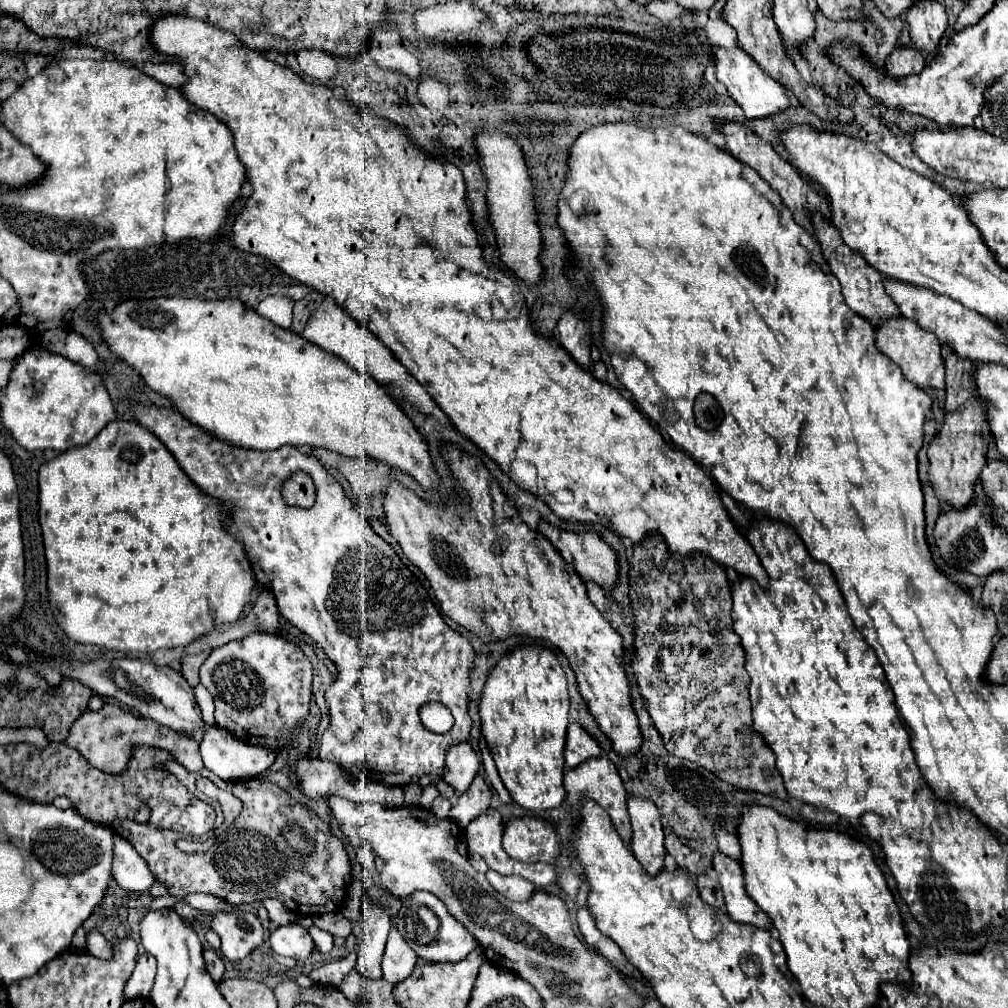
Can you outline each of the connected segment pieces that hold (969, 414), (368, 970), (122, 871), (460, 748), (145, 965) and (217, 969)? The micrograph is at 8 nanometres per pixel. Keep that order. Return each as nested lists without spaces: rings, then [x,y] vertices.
[[[951,352],[945,358],[947,366],[947,400],[945,400],[945,424],[939,428],[937,438],[929,446],[929,480],[933,482],[941,506],[951,508],[951,506],[965,506],[971,500],[973,494],[973,484],[985,466],[985,452],[989,444],[989,426],[987,426],[987,410],[985,402],[979,398],[975,392],[975,370],[977,362],[973,360],[963,360],[955,352]]]
[[[373,902],[363,908],[360,926],[362,933],[355,970],[359,970],[365,980],[377,980],[381,976],[381,956],[391,930],[391,918],[385,914],[381,902]]]
[[[113,834],[113,840],[115,844],[113,844],[111,874],[115,882],[127,892],[137,892],[137,894],[145,892],[153,884],[147,864],[125,838],[119,838],[119,834]]]
[[[465,740],[465,742],[449,746],[447,756],[445,756],[443,780],[451,784],[457,794],[463,794],[467,790],[477,770],[479,770],[479,758],[471,742]]]
[[[141,954],[125,986],[125,996],[127,998],[137,998],[137,996],[147,998],[153,986],[153,978],[155,978],[155,958],[151,958],[149,954]]]
[[[207,948],[205,952],[203,952],[203,958],[205,958],[205,966],[207,966],[207,972],[211,974],[211,978],[219,984],[221,982],[221,976],[223,976],[223,972],[225,972],[225,966],[223,966],[223,960],[221,960],[221,956],[213,950],[213,948]]]

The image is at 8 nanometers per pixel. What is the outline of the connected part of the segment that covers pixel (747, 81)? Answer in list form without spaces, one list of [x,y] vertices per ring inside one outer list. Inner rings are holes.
[[[715,46],[715,70],[717,70],[717,80],[721,84],[725,84],[729,96],[743,108],[745,116],[749,120],[757,120],[757,118],[767,118],[767,116],[773,116],[777,112],[783,112],[783,110],[789,110],[791,108],[791,102],[783,90],[783,86],[779,82],[775,82],[773,78],[769,78],[761,68],[759,64],[743,50],[743,48],[731,48],[731,50],[725,50],[725,48],[719,48]]]

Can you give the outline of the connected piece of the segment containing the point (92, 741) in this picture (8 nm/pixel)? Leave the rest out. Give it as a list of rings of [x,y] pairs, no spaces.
[[[105,704],[99,712],[91,712],[91,710],[83,712],[83,716],[75,720],[75,726],[71,726],[71,734],[67,736],[67,740],[77,750],[81,750],[81,754],[89,758],[93,766],[97,766],[103,772],[111,772],[111,774],[123,772],[129,760],[129,754],[131,754],[131,746],[135,744],[157,746],[157,748],[171,752],[187,772],[203,770],[203,758],[199,752],[199,744],[193,738],[183,736],[165,726],[159,726],[157,722],[151,722],[149,718],[133,716],[131,712],[125,712],[115,704]]]

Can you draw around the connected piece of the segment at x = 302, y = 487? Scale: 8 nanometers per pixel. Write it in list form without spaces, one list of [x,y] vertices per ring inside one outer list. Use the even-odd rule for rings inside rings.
[[[297,472],[295,476],[291,476],[285,482],[283,496],[285,496],[287,504],[299,504],[299,506],[311,508],[313,500],[315,500],[315,486],[307,474]]]

